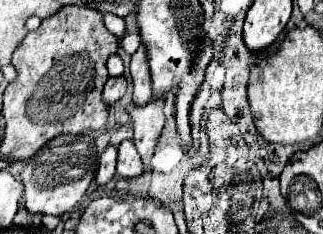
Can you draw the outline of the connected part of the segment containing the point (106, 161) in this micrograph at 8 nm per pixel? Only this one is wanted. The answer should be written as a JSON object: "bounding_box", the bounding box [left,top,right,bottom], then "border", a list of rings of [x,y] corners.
{"bounding_box":[96,145,118,185],"border":[[[108,145],[106,151],[102,153],[98,175],[96,175],[98,185],[108,183],[114,177],[114,171],[116,171],[116,155],[118,155],[118,145]]]}

